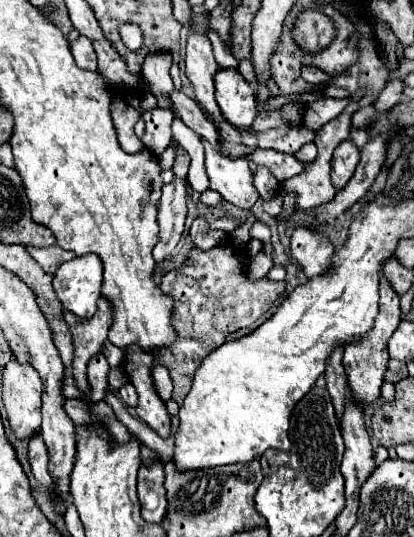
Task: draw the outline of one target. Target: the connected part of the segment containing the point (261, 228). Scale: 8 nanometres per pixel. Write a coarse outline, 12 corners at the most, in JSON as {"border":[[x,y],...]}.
{"border":[[255,222],[249,236],[265,242],[265,250],[271,254],[271,230],[265,222]]}

